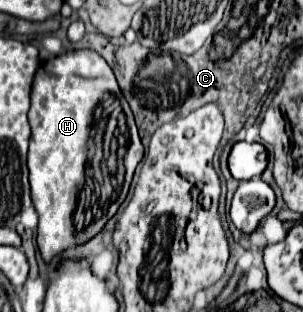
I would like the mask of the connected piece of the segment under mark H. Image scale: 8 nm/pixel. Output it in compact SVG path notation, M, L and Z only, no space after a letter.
M93 50L67 52L45 60L35 76L29 110L31 142L27 166L31 200L39 214L37 248L47 264L67 248L81 244L77 232L73 232L73 208L77 208L77 196L85 186L85 160L93 110L105 92L113 92L119 102L125 104L111 68Z

